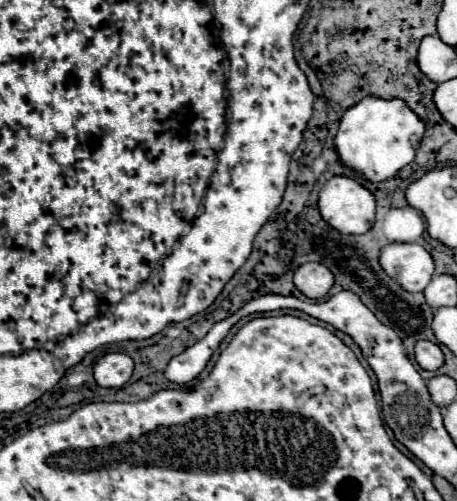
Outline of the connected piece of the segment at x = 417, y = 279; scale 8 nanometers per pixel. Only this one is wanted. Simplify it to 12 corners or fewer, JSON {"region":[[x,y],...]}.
{"region":[[389,243],[379,257],[405,291],[423,291],[435,275],[417,243]]}

